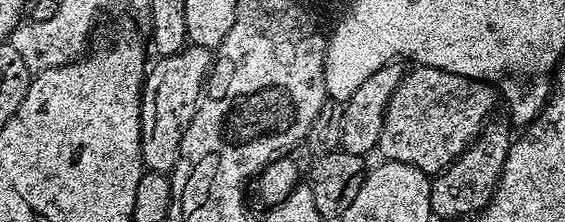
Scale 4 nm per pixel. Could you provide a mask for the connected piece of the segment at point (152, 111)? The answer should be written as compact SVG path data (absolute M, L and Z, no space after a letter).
M189 43L182 51L159 58L157 65L147 70L140 108L140 150L145 170L171 174L182 147L182 135L186 135L186 127L194 119L213 60L213 50Z

